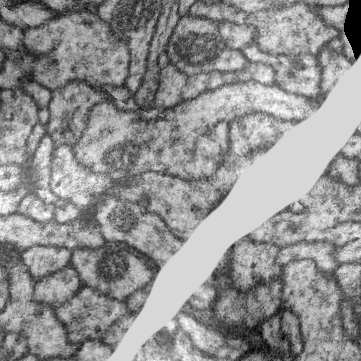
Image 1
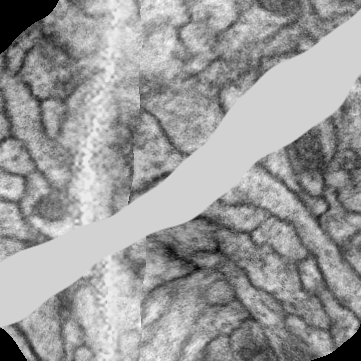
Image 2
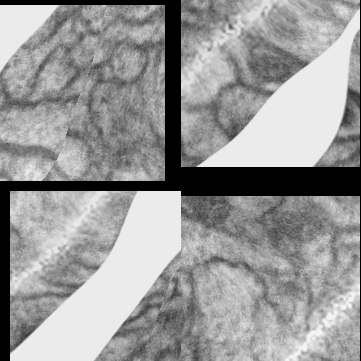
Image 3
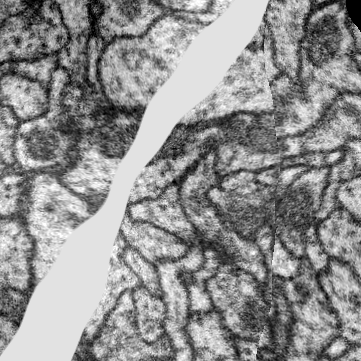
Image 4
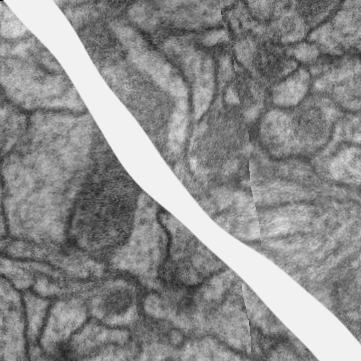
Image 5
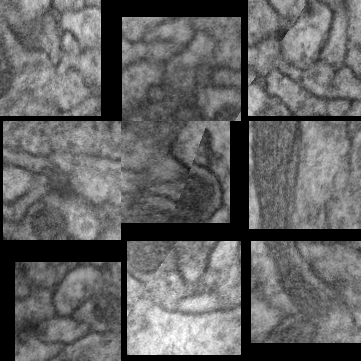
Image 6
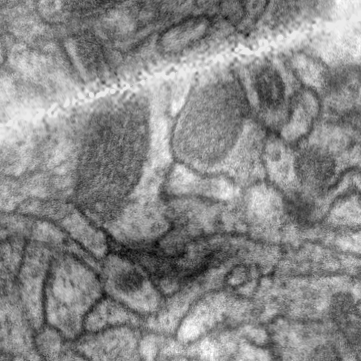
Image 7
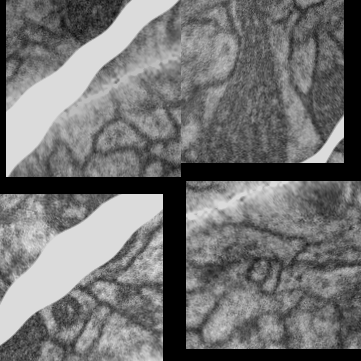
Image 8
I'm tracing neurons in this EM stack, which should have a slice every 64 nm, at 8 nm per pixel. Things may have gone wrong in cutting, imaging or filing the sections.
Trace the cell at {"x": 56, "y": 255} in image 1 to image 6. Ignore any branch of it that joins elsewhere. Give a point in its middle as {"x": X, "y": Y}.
{"x": 334, "y": 53}

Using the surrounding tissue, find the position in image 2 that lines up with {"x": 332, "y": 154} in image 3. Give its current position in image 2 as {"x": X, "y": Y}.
{"x": 15, "y": 226}

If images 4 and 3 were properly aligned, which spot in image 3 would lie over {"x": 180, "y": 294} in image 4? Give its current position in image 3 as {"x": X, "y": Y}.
{"x": 112, "y": 27}

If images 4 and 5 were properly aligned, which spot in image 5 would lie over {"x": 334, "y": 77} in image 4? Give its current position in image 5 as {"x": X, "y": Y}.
{"x": 126, "y": 31}

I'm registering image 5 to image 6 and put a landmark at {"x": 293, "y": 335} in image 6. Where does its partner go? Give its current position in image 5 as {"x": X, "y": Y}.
{"x": 114, "y": 0}

